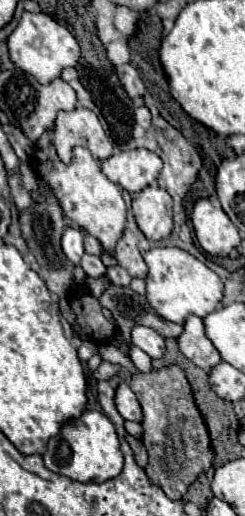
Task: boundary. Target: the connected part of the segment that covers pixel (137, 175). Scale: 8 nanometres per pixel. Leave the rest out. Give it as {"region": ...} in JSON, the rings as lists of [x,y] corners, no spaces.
{"region":[[[128,150],[112,154],[102,160],[100,166],[112,182],[120,184],[130,194],[136,194],[156,182],[162,170],[162,160],[150,150]]]}

